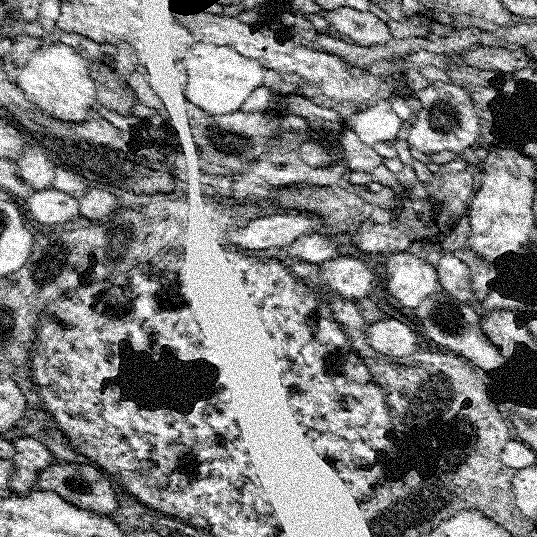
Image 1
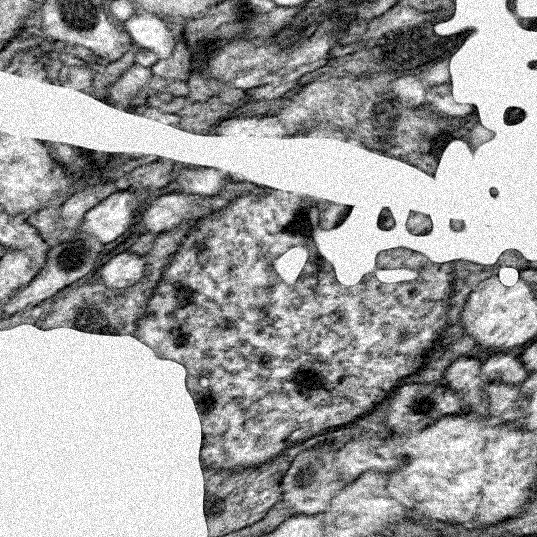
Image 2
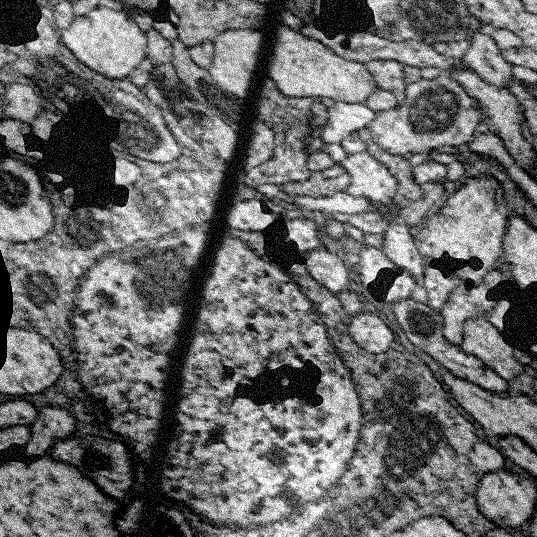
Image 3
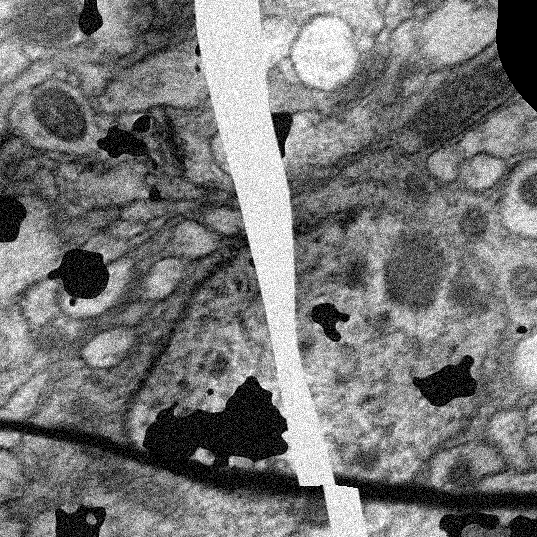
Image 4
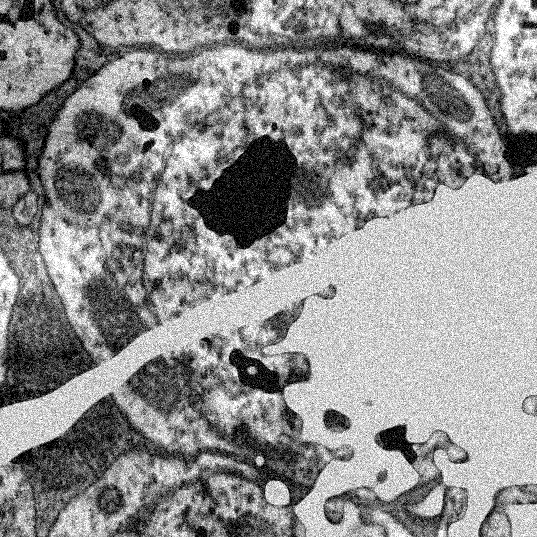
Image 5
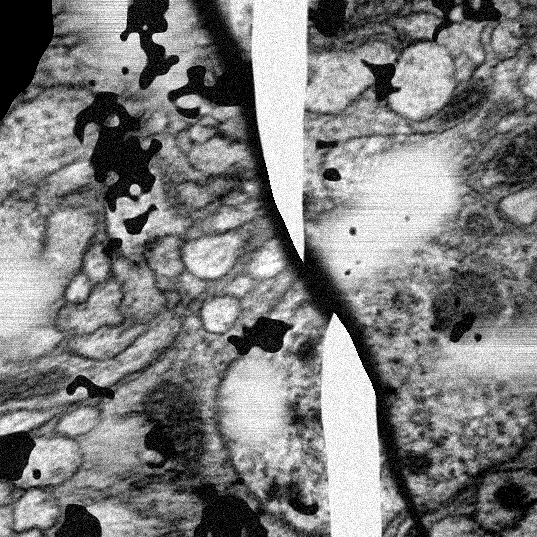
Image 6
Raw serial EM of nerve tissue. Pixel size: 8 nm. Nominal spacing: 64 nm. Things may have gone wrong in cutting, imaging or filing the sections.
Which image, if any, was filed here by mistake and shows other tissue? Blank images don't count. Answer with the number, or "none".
5

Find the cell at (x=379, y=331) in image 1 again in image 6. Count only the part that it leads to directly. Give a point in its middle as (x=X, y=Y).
(x=219, y=314)

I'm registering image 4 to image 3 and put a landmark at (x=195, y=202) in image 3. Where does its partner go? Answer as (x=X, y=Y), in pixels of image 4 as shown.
(x=384, y=192)

